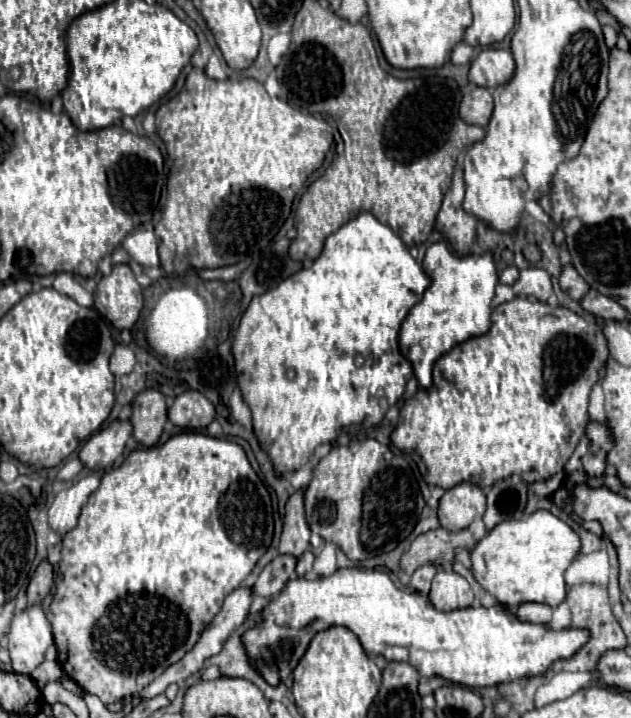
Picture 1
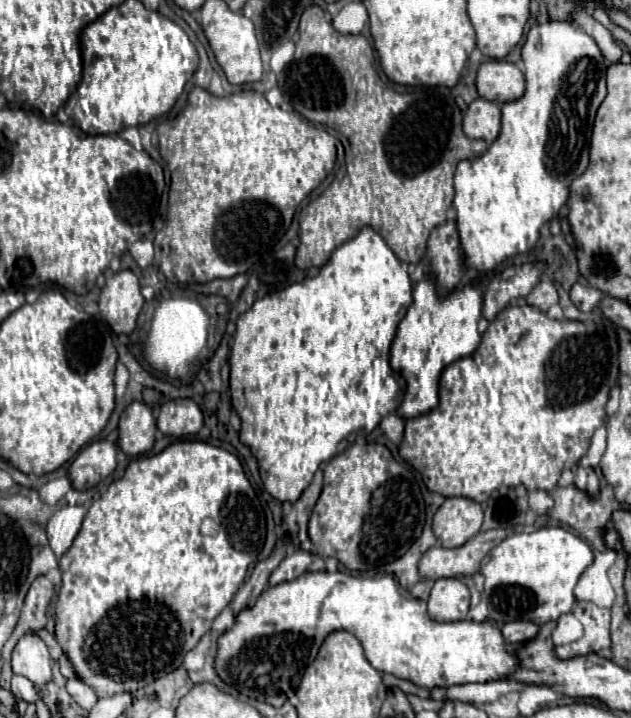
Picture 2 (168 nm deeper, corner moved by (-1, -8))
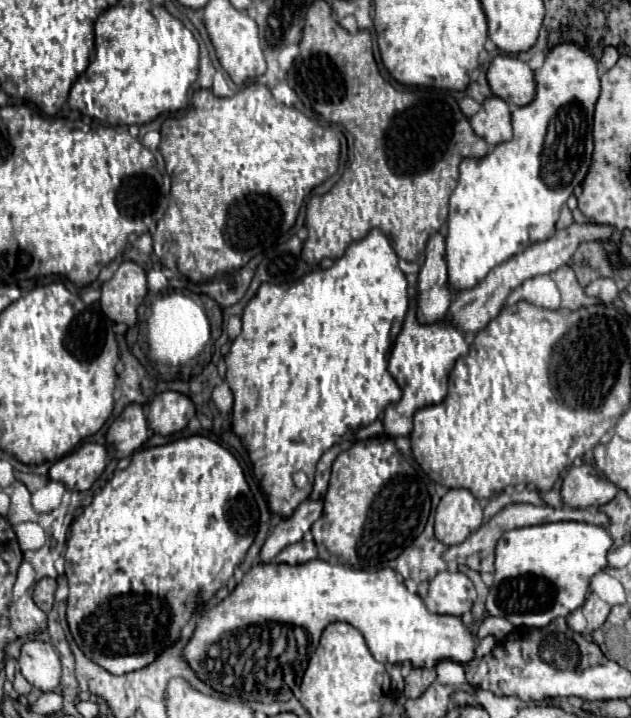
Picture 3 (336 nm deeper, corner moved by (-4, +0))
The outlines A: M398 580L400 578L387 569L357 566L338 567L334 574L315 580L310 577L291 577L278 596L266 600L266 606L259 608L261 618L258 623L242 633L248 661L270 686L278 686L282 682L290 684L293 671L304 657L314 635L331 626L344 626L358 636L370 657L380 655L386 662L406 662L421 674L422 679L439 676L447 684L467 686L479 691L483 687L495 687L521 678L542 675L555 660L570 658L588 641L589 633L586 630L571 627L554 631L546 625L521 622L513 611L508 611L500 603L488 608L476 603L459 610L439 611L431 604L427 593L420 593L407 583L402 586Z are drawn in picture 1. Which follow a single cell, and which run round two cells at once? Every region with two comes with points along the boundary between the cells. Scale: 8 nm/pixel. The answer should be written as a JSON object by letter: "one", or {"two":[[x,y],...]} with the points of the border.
{"A":"one"}

